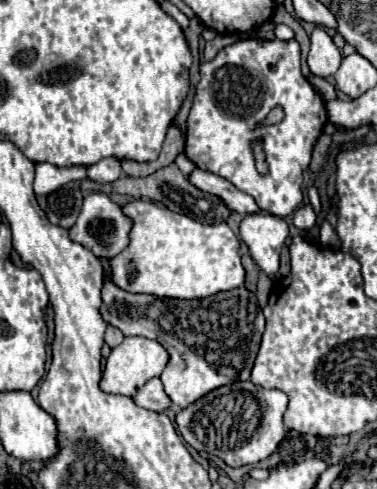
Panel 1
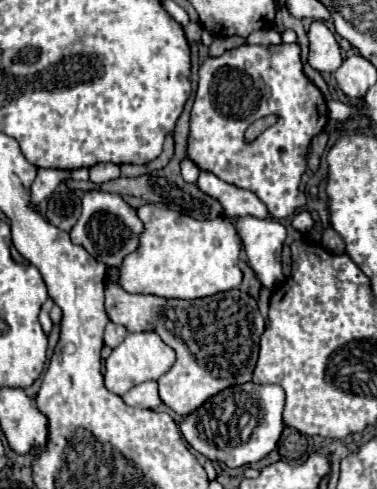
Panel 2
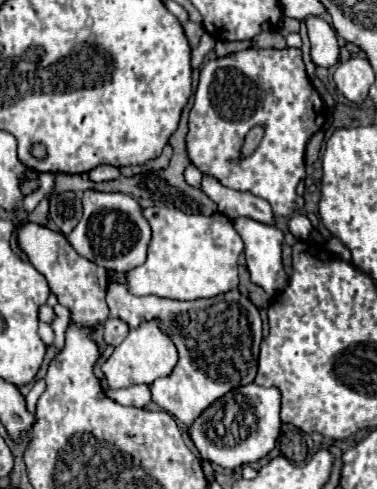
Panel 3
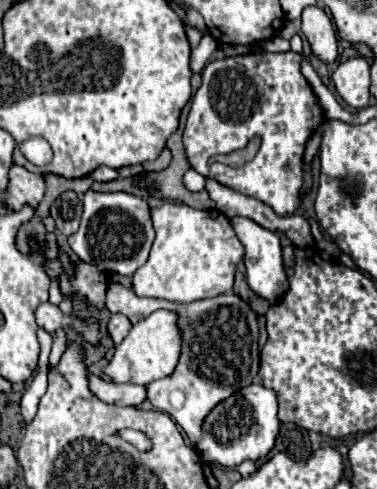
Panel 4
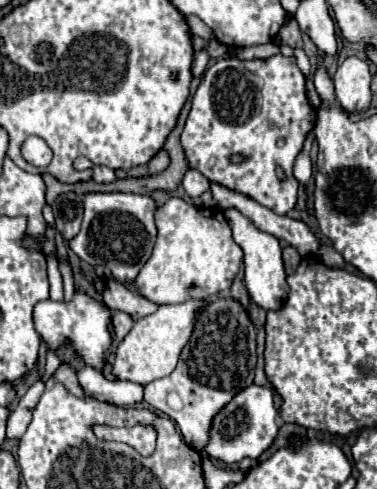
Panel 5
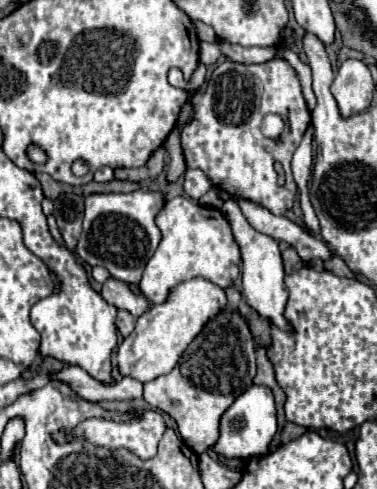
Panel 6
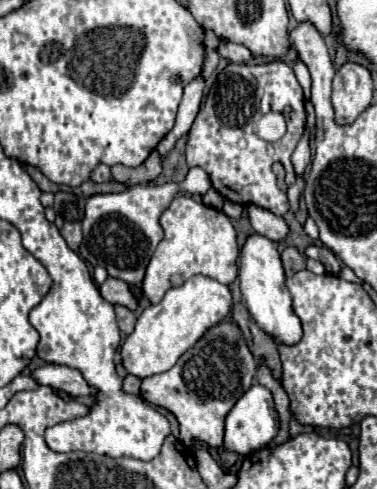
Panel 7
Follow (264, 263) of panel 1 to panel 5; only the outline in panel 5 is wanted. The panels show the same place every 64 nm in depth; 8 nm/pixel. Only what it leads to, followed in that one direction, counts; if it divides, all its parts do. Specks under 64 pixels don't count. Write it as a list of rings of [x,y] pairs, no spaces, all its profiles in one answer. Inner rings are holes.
[[[228,210],[226,218],[232,226],[236,244],[244,250],[244,270],[246,270],[244,284],[252,296],[252,302],[256,302],[264,310],[278,310],[288,296],[288,284],[286,284],[286,274],[284,274],[284,264],[282,264],[282,248],[280,248],[278,238],[258,230],[238,210]]]

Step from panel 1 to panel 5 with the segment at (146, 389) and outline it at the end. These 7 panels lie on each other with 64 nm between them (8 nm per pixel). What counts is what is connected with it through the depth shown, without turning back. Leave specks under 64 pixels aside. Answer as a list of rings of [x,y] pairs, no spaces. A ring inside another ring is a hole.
[[[94,368],[78,370],[78,378],[84,392],[100,402],[108,402],[116,406],[134,406],[142,402],[144,396],[144,388],[140,384],[124,382],[124,380],[106,380]]]

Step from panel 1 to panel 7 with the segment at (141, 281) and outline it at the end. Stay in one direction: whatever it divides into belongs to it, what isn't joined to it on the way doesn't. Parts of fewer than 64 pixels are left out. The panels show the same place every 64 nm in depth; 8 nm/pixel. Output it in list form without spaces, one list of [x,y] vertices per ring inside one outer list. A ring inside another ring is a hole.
[[[176,196],[172,204],[164,210],[164,214],[160,216],[160,226],[164,230],[164,238],[158,244],[154,256],[150,258],[144,284],[142,284],[142,290],[152,304],[158,304],[170,288],[184,284],[188,280],[186,278],[188,268],[190,268],[190,276],[202,274],[226,286],[236,280],[238,276],[236,260],[240,254],[240,248],[238,248],[232,220],[224,212],[204,206],[202,202],[190,196]]]

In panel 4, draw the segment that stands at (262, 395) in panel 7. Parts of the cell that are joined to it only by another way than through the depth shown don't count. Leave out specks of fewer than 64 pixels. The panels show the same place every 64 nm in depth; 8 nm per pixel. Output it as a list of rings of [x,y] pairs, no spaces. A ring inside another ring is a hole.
[[[250,384],[240,392],[232,394],[228,400],[220,402],[202,424],[202,436],[196,444],[202,460],[220,464],[224,468],[236,468],[244,460],[256,462],[264,458],[272,448],[280,430],[278,420],[278,398],[276,392],[264,388],[262,384]]]

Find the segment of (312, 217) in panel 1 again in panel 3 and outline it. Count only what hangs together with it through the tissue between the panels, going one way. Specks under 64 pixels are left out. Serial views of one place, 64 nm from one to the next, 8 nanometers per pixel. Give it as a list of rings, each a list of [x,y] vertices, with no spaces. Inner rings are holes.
[[[304,214],[292,216],[290,222],[288,222],[288,226],[290,226],[290,232],[292,232],[296,238],[300,238],[300,240],[306,240],[308,234],[310,234],[310,230],[312,230],[312,224],[310,224],[308,216],[304,216]]]

